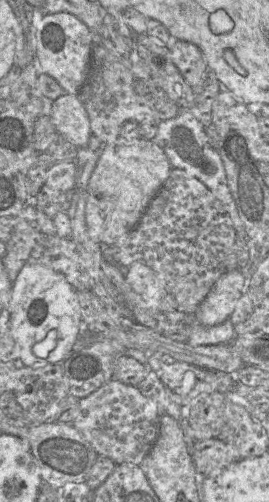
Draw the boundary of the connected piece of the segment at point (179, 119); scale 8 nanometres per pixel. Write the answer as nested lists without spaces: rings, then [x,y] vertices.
[[[181,110],[177,117],[160,122],[158,132],[152,141],[165,152],[172,168],[181,169],[190,177],[199,180],[221,201],[230,215],[237,234],[246,234],[244,223],[239,216],[228,186],[220,153],[209,145],[206,133],[195,111]]]

